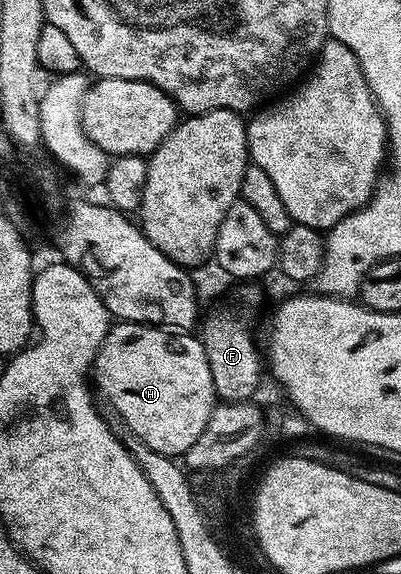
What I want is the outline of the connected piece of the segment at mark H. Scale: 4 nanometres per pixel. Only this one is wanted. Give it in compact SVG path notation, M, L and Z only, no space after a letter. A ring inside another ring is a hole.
M119 321L112 324L104 333L103 342L99 348L99 354L95 356L93 366L93 374L95 373L95 381L99 384L100 391L107 396L108 403L119 412L120 419L127 424L126 428L130 432L136 433L146 445L153 447L153 451L176 459L182 458L189 451L189 447L193 447L193 443L197 443L197 435L201 435L201 431L205 431L205 423L209 423L209 415L217 404L215 388L213 387L213 375L209 375L209 359L205 359L205 347L198 336L191 336L195 335L187 331L168 331L158 325L145 325L141 321Z

